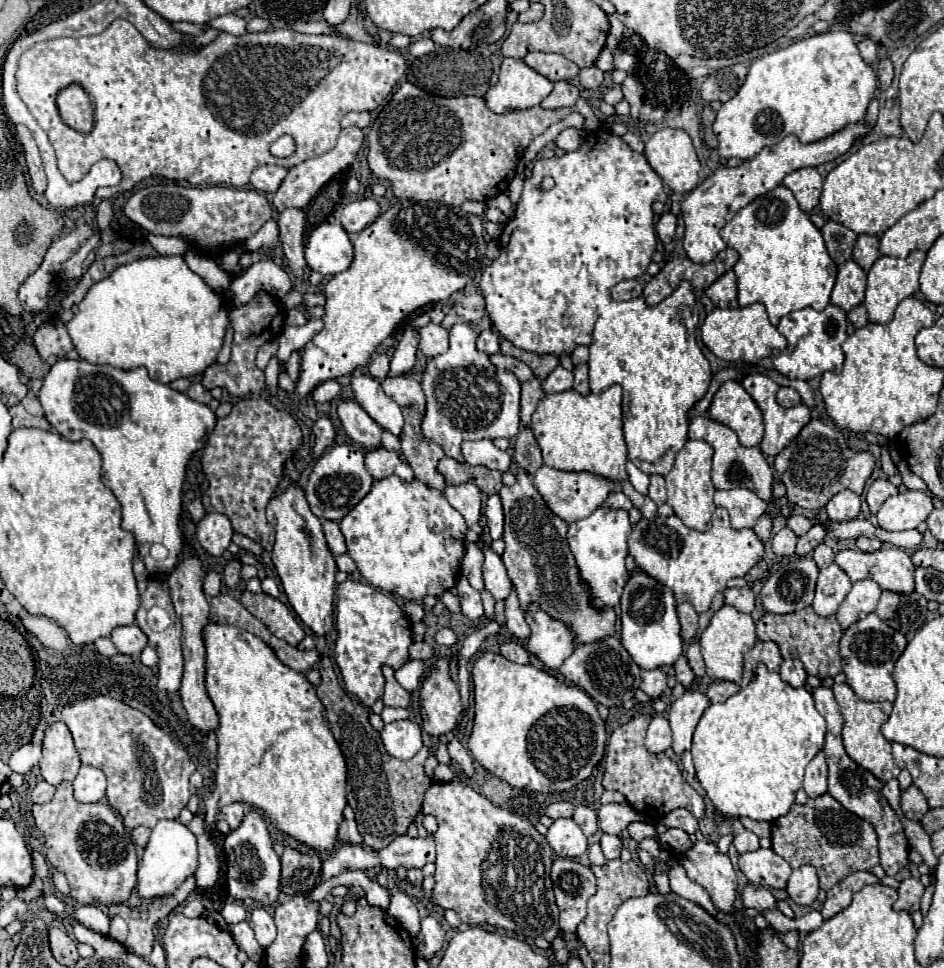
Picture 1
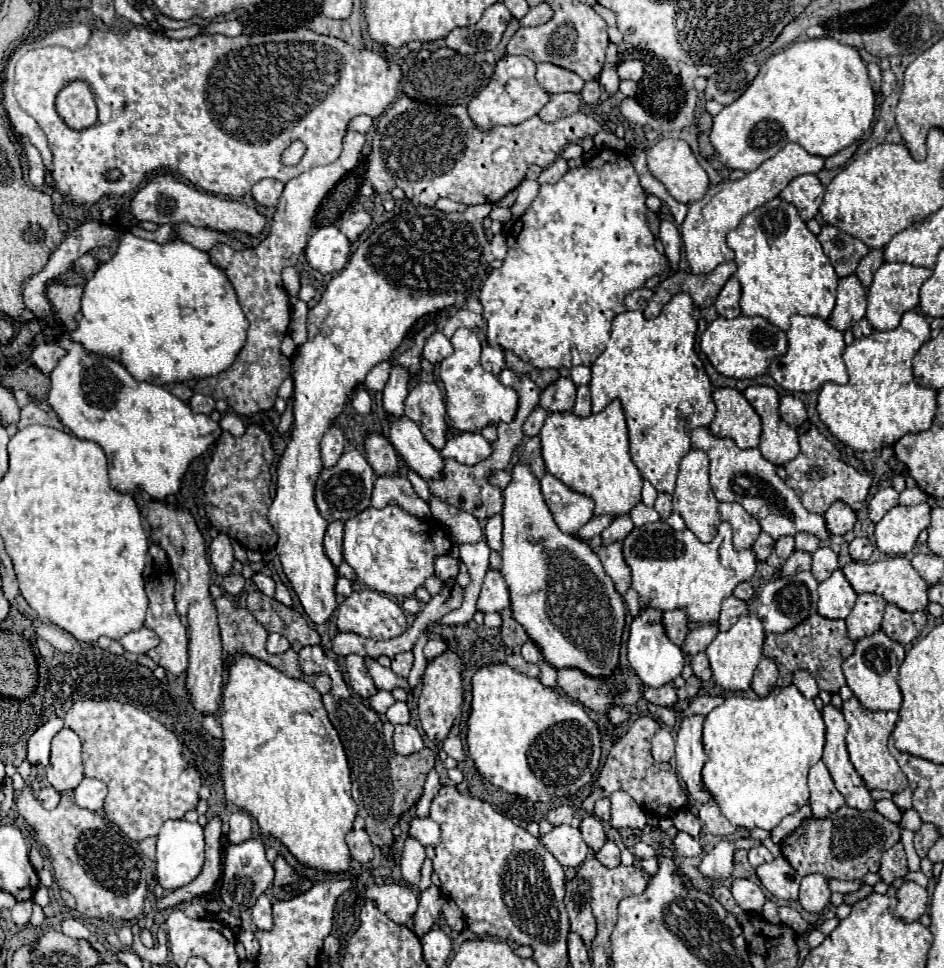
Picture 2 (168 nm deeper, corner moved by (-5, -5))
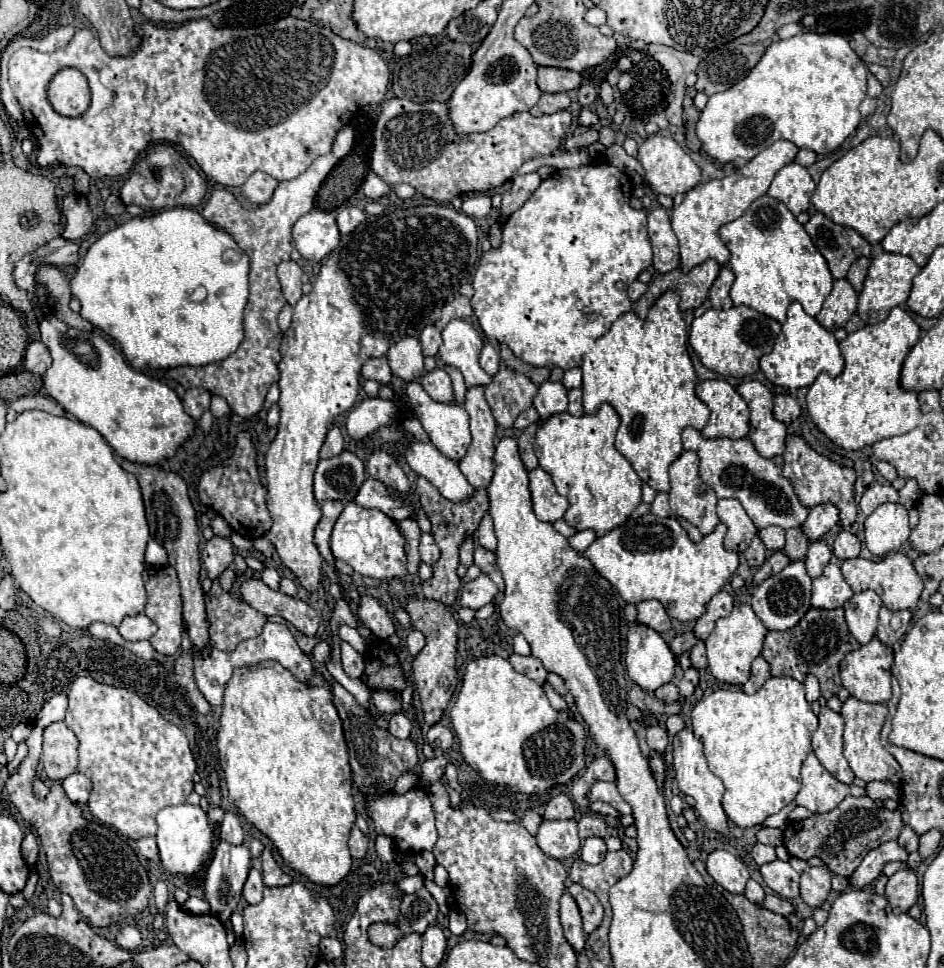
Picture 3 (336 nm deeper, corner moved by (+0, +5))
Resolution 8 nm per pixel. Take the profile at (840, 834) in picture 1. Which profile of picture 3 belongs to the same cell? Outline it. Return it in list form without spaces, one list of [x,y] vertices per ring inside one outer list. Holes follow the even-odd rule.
[[[847,796],[831,812],[813,814],[799,822],[789,822],[785,828],[783,842],[791,856],[801,860],[821,858],[833,874],[841,874],[849,878],[869,850],[877,848],[883,842],[897,840],[901,828],[903,828],[903,820],[899,810],[891,812],[883,806],[881,800],[871,800],[869,796],[861,796],[861,798]]]

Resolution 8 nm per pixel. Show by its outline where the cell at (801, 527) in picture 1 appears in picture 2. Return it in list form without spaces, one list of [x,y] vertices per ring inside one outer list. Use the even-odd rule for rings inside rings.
[[[798,532],[794,536],[794,540],[796,540],[796,550],[816,552],[820,548],[820,540],[814,534],[808,534],[808,532]]]

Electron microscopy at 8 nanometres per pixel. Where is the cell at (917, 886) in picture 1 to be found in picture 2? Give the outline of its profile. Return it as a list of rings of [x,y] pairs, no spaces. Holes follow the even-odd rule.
[[[906,882],[904,886],[900,886],[896,892],[896,898],[898,898],[896,916],[906,922],[914,922],[926,912],[928,892],[916,882]]]

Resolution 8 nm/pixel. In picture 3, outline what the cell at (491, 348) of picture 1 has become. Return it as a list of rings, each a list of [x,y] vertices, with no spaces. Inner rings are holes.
[[[485,344],[485,346],[483,346],[483,352],[481,352],[481,356],[479,356],[479,364],[481,364],[481,368],[483,368],[489,376],[495,376],[497,370],[501,368],[499,352],[497,352],[491,344]]]

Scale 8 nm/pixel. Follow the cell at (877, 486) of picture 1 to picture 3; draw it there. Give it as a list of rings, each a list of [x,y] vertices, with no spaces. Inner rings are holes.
[[[871,484],[867,486],[861,502],[859,502],[859,508],[863,510],[865,516],[869,516],[877,506],[885,504],[885,502],[897,502],[897,490],[891,486],[891,484]]]

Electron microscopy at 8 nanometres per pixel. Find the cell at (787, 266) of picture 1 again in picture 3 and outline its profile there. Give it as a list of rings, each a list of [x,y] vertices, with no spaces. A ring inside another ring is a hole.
[[[761,196],[741,218],[725,224],[719,234],[731,252],[729,266],[735,274],[731,300],[735,306],[749,306],[779,324],[785,322],[791,302],[799,302],[809,316],[815,316],[821,310],[823,300],[833,288],[831,272],[827,270],[825,258],[815,250],[805,228],[783,202]]]

